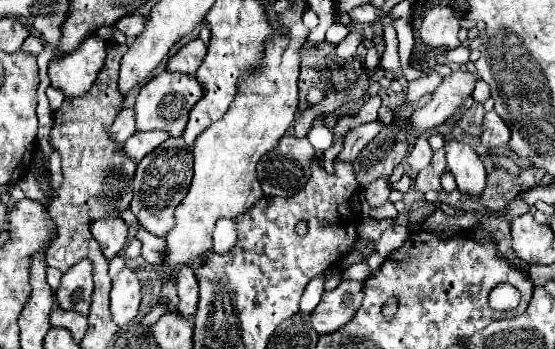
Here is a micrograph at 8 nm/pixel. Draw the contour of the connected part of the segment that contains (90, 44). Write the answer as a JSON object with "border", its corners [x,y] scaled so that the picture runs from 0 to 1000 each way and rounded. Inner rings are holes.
{"border":[[[159,100],[144,140],[130,152],[101,152],[86,181],[90,244],[112,261],[119,278],[151,272],[169,226],[173,209],[187,186],[191,123],[177,100]]]}

